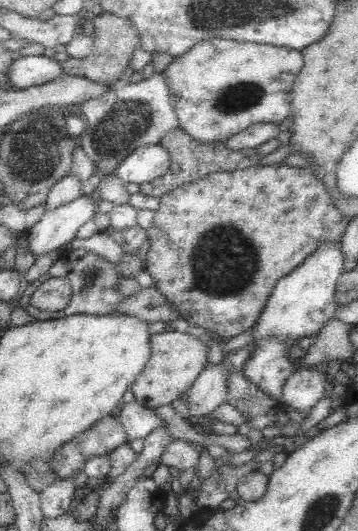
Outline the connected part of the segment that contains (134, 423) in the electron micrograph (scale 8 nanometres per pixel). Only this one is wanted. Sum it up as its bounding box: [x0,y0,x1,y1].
[119,401,165,441]

